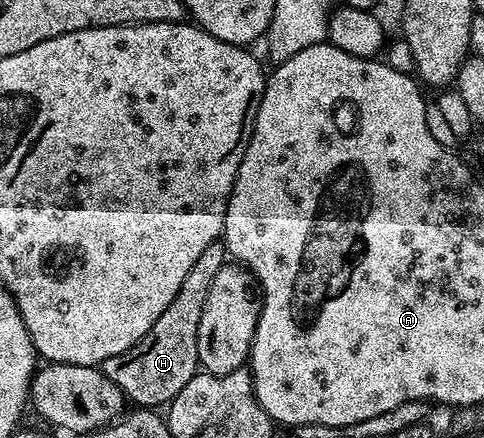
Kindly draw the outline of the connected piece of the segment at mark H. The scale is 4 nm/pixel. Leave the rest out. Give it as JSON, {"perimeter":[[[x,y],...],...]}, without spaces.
{"perimeter":[[[218,242],[207,246],[195,266],[191,266],[187,278],[183,278],[183,286],[179,286],[179,294],[171,298],[171,306],[159,314],[159,319],[131,350],[119,354],[115,358],[107,358],[100,365],[101,372],[123,390],[126,401],[141,410],[157,410],[168,406],[183,386],[199,372],[197,362],[197,339],[199,338],[199,318],[203,318],[203,306],[207,302],[207,293],[211,291],[211,282],[215,282],[215,274],[227,262],[224,243]]]}

